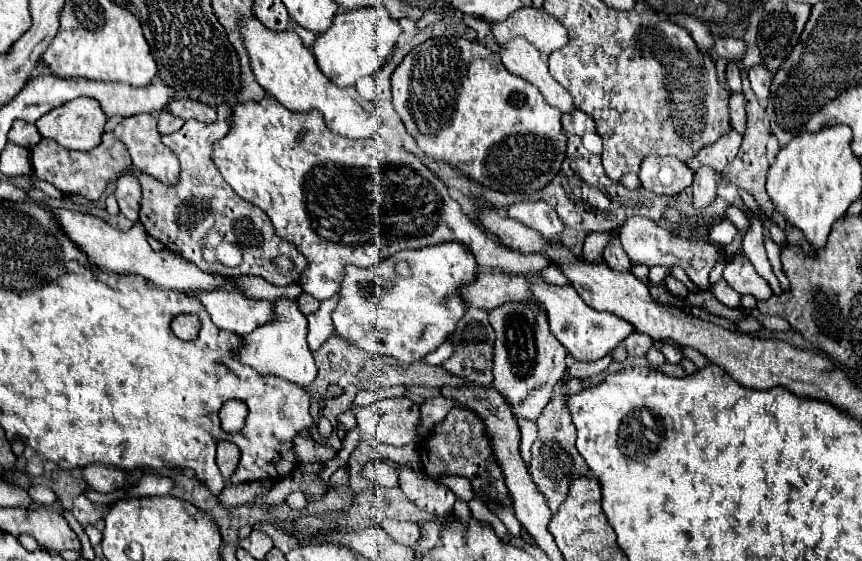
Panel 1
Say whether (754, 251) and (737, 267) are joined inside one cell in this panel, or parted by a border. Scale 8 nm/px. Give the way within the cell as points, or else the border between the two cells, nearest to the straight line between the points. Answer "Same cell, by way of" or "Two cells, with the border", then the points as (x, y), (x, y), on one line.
Two cells, with the border (742, 250), (745, 257), (753, 264), (755, 271), (770, 285), (773, 294)

